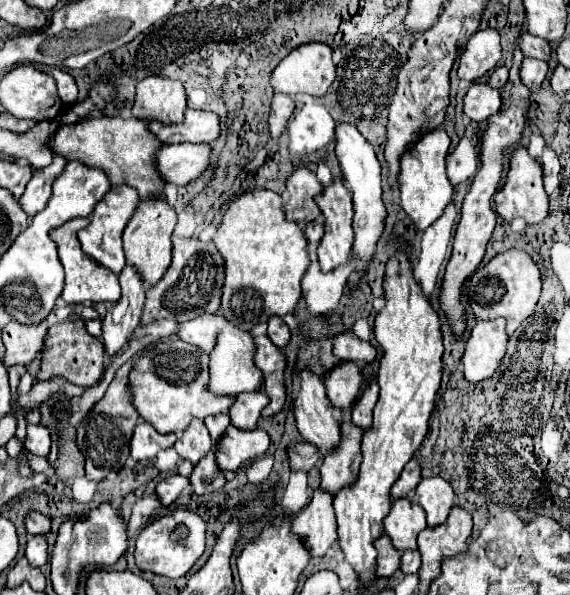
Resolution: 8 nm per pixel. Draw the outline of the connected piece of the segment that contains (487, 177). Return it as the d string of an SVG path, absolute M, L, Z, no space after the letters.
M515 48L515 56L513 56L513 66L509 70L509 80L507 84L501 88L501 98L503 98L503 106L497 114L491 116L489 128L483 134L483 150L481 150L481 168L479 174L475 176L465 200L463 200L463 208L461 208L461 222L457 226L455 232L455 244L453 244L453 254L451 260L445 268L445 276L443 276L443 290L441 290L441 308L445 310L453 332L457 336L463 334L465 328L465 312L463 312L463 304L461 304L461 294L463 294L463 284L465 280L481 266L483 254L485 254L485 246L491 238L491 232L495 228L495 210L491 208L491 198L499 186L501 180L501 168L503 168L503 150L515 148L521 140L521 132L525 126L525 112L529 110L529 88L521 82L519 78L519 66L521 66L523 54L519 52L519 48Z

